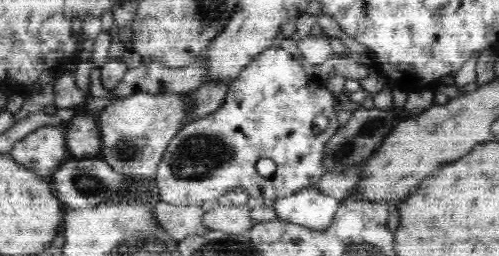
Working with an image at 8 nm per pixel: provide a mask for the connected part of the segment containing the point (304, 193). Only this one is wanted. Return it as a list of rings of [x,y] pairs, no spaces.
[[[316,183],[303,187],[294,196],[276,200],[274,211],[277,219],[289,220],[290,223],[305,224],[306,227],[326,231],[340,201],[322,196]]]

